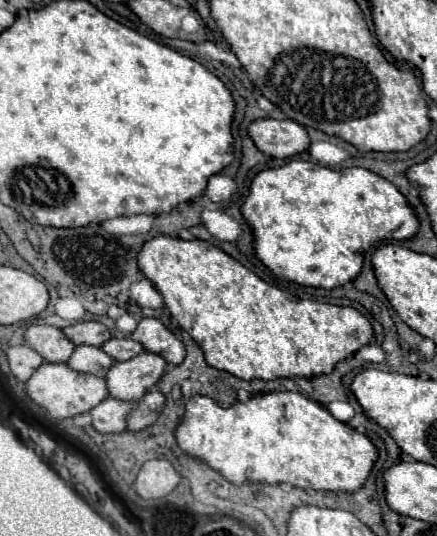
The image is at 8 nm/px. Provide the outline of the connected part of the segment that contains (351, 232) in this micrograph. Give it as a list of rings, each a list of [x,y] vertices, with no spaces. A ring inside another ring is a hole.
[[[289,161],[279,169],[259,171],[251,183],[241,211],[253,229],[257,257],[277,277],[321,289],[335,289],[355,281],[363,269],[363,253],[372,245],[385,240],[415,239],[419,233],[417,213],[399,193],[399,189],[381,175],[361,167],[329,169],[309,161]]]

